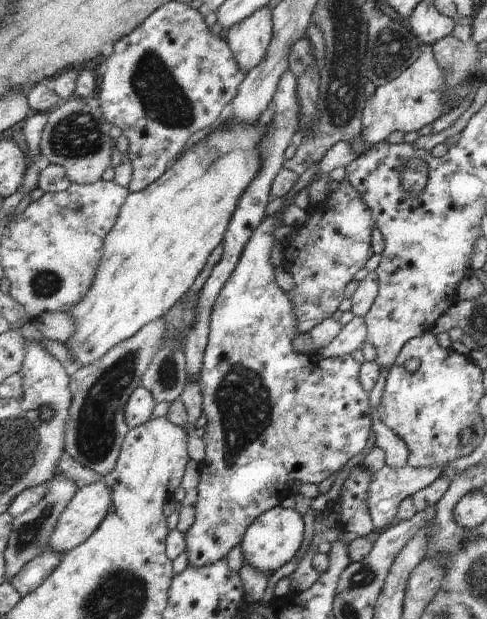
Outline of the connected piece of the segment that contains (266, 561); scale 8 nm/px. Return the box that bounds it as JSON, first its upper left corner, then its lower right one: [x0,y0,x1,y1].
[241,506,306,573]

